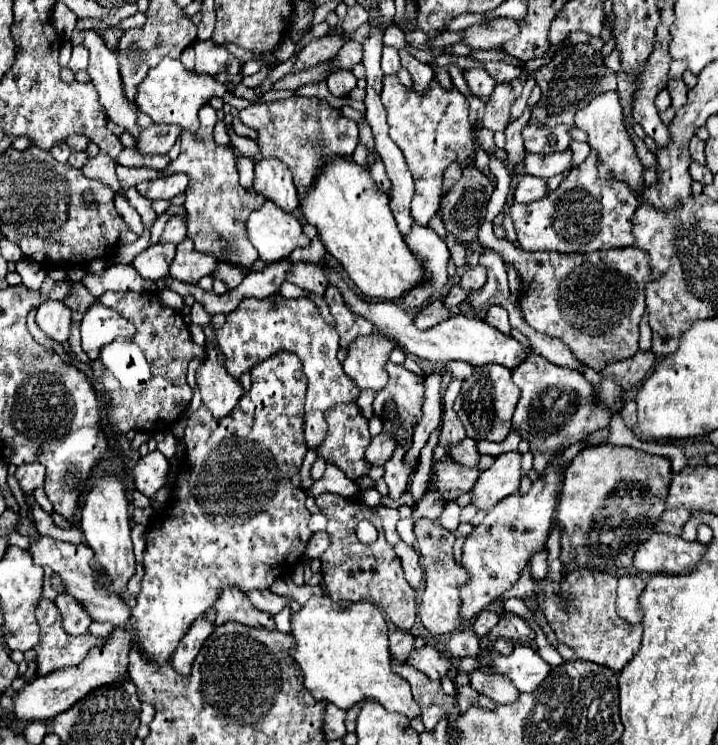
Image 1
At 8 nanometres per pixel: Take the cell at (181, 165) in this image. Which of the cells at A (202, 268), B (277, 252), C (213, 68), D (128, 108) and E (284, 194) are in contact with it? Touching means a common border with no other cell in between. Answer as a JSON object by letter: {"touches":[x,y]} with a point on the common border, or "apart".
{"A":{"touches":[202,251]},"B":{"touches":[245,230]},"C":"apart","D":"apart","E":{"touches":[259,193]}}

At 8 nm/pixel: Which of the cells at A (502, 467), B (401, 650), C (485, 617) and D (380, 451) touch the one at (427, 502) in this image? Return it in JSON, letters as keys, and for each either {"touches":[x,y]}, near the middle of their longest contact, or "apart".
{"A":"apart","B":"apart","C":"apart","D":"apart"}

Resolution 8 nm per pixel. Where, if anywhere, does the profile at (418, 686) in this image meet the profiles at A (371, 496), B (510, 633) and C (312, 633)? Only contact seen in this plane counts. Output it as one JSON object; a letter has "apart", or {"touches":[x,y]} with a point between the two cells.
{"A":"apart","B":"apart","C":{"touches":[409,685]}}

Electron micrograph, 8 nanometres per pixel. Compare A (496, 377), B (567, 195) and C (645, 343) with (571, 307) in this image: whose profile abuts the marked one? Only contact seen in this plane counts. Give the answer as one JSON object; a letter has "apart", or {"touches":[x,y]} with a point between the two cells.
{"A":"apart","B":{"touches":[575,252]},"C":{"touches":[638,329]}}

